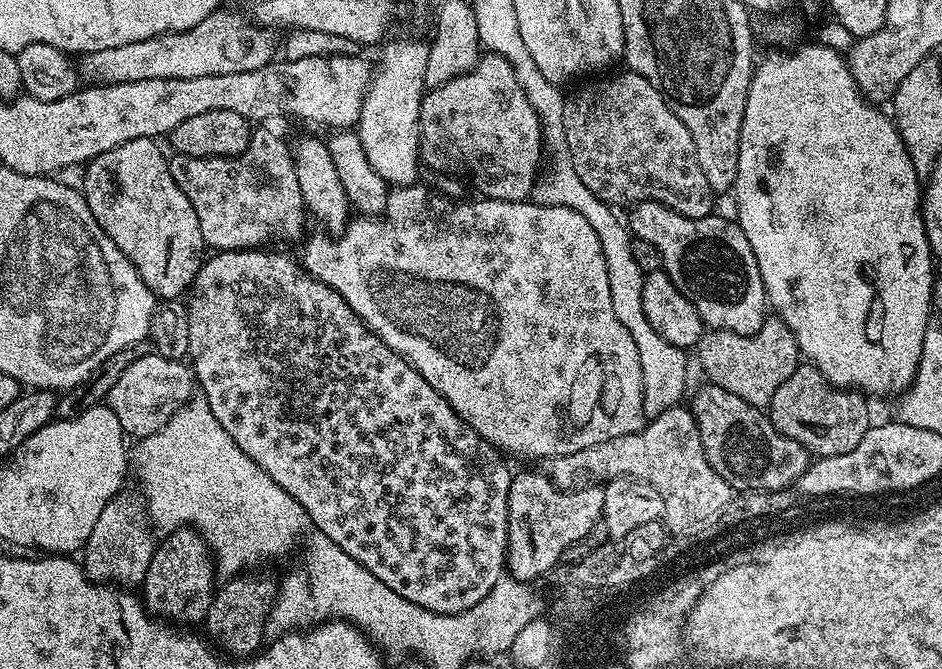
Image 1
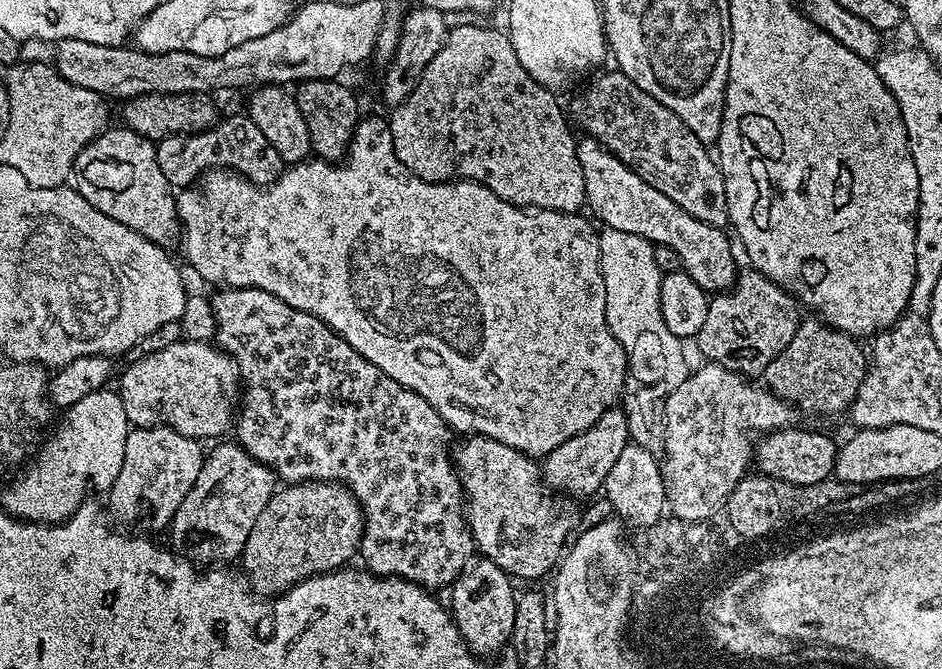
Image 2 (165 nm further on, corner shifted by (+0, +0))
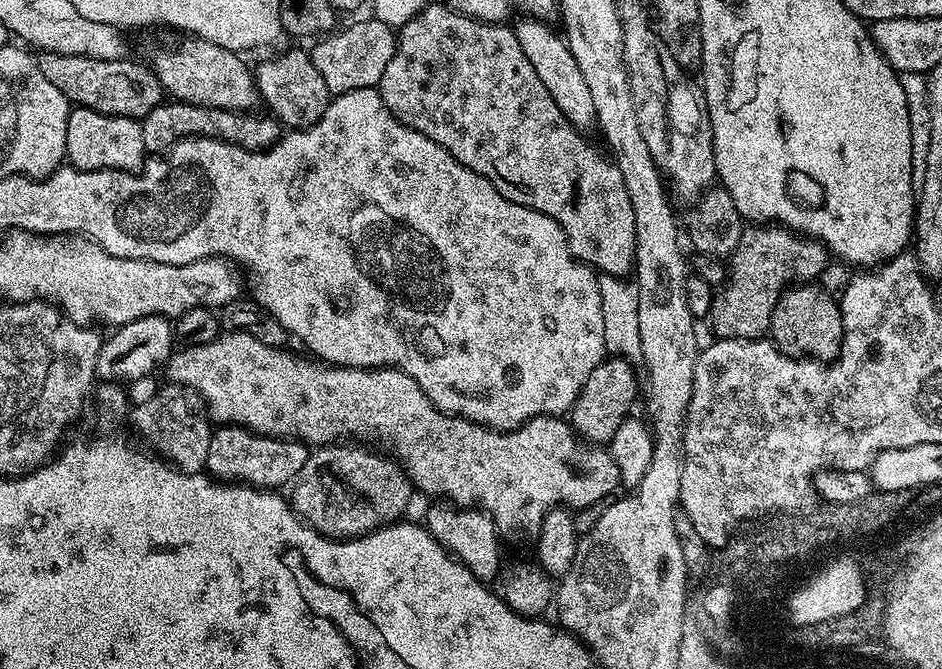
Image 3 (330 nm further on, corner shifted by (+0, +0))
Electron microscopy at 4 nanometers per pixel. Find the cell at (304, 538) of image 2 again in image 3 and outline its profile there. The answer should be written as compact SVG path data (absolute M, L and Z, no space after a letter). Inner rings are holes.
M337 442L313 447L306 458L306 466L302 466L290 491L290 503L296 509L296 515L331 540L357 540L360 536L368 536L377 528L388 527L403 517L400 515L407 510L414 495L412 479L391 455L356 442Z

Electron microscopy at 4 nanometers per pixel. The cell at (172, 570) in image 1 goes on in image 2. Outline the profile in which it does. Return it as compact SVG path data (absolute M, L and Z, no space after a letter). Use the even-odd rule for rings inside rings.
M239 442L231 443L207 449L194 486L172 518L171 543L196 562L212 559L224 566L227 560L239 561L244 555L246 538L250 538L250 530L258 522L258 514L262 514L278 487L278 477L272 469L258 462Z

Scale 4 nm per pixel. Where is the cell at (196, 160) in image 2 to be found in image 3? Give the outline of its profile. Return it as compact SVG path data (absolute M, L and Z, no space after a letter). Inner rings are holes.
M162 102L154 106L154 110L150 110L150 114L146 114L140 120L144 151L148 154L160 154L165 151L166 146L175 144L177 140L186 140L189 136L205 136L237 144L248 152L265 152L268 148L274 147L276 141L280 139L282 125L271 114L256 115L255 111L235 112L225 108L207 108L197 104Z

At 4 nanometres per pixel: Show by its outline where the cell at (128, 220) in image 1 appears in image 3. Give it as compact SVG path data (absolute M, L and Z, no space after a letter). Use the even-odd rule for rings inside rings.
M73 107L66 122L64 155L67 163L80 172L113 168L119 172L137 173L146 163L140 120L131 120L125 116L107 116L89 108Z

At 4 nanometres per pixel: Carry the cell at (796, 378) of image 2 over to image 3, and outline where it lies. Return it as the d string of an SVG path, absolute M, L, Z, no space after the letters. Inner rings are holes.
M807 282L784 290L774 306L770 339L788 356L831 362L842 346L842 314L837 297L832 297L826 289L816 286L815 283Z

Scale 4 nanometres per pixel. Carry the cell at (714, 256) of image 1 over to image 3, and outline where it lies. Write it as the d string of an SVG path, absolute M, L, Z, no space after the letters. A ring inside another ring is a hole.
M520 18L514 24L514 31L518 38L518 46L522 46L522 54L534 66L534 74L538 74L542 86L550 90L550 98L558 105L558 110L566 114L566 118L577 130L588 130L596 124L596 111L586 78L582 70L578 70L578 62L574 62L574 54L570 54L568 41L559 31L554 32L552 26L545 21L535 18Z

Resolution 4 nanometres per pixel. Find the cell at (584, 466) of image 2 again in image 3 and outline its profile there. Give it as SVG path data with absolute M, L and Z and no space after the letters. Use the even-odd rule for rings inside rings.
M613 355L611 358L605 358L594 370L594 374L586 378L586 386L582 386L570 413L570 423L577 436L597 446L607 445L614 438L618 426L622 426L622 422L629 419L631 412L628 411L631 410L632 403L636 400L636 372L632 368L635 368L633 361L623 356Z

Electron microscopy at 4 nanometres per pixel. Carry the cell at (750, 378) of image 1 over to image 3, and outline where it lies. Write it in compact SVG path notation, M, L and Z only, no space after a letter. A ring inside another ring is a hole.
M775 222L745 227L730 257L727 281L712 298L710 321L715 335L726 340L761 339L772 327L774 306L784 290L815 281L828 260L830 253L819 240L791 228Z

